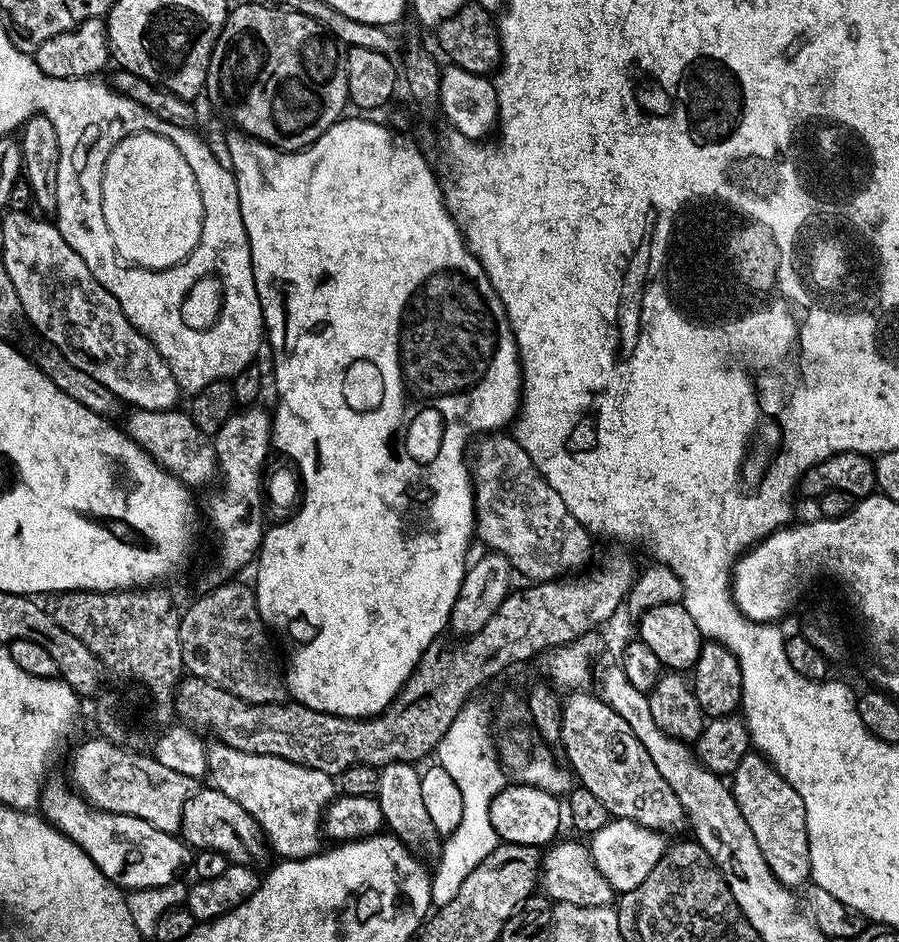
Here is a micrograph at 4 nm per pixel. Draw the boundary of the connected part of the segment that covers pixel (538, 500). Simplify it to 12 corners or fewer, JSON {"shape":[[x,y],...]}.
{"shape":[[512,434],[470,452],[475,539],[528,582],[594,537]]}

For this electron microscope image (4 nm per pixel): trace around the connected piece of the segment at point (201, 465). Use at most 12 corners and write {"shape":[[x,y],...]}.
{"shape":[[137,408],[130,439],[189,489],[217,479],[213,437],[184,410]]}

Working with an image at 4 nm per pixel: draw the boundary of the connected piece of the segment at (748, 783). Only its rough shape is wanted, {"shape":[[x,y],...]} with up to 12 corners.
{"shape":[[749,750],[732,797],[785,888],[812,875],[806,806]]}

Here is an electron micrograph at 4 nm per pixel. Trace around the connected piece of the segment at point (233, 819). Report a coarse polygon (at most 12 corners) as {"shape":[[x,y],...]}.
{"shape":[[211,786],[184,803],[179,835],[234,864],[270,856],[258,822]]}

